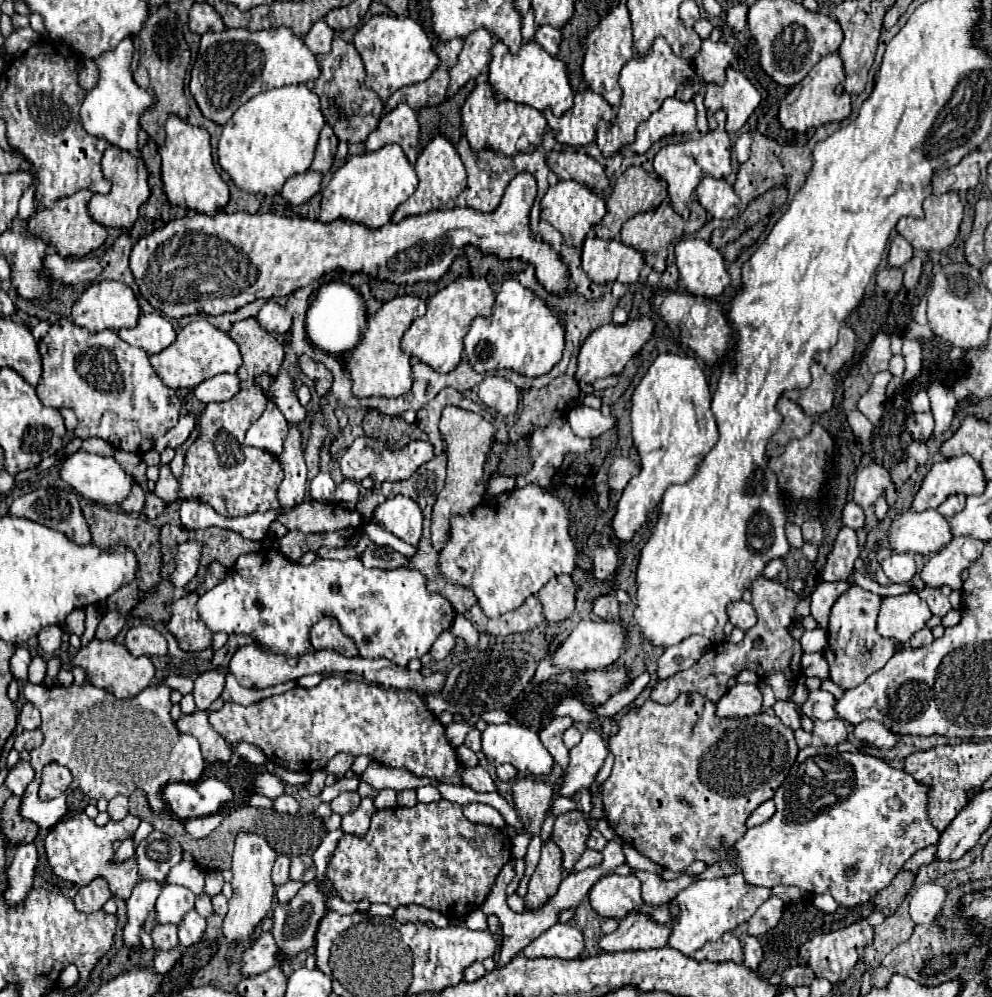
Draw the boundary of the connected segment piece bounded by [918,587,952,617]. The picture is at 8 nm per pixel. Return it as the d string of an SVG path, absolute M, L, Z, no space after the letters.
M924 587L924 589L918 591L918 595L928 603L930 611L932 611L934 615L938 615L938 617L944 617L944 615L952 609L948 597L942 595L942 591L936 589L936 587Z

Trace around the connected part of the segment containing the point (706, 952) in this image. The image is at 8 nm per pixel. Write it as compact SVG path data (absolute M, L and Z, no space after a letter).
M724 933L720 941L710 941L702 949L694 953L696 961L712 961L712 963L722 963L722 961L734 961L742 963L742 945L732 933Z

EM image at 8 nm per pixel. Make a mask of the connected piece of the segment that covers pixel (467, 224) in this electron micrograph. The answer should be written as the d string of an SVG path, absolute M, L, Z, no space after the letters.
M522 171L518 173L500 201L500 207L494 213L480 213L474 209L434 209L424 215L410 215L398 223L386 223L384 227L370 229L362 223L352 223L346 219L336 219L332 223L302 219L302 217L278 217L274 213L224 213L218 211L214 217L204 213L186 215L182 219L174 219L168 225L152 231L144 239L136 241L130 253L130 269L140 285L140 293L148 299L154 309L162 311L168 317L184 317L194 313L222 315L228 311L236 311L256 299L272 299L280 295L290 295L296 289L308 285L310 281L322 277L328 271L352 271L366 273L376 279L412 285L416 281L438 281L452 261L464 253L466 245L474 245L484 253L494 253L500 259L524 259L534 263L538 281L552 293L566 293L568 289L568 269L558 259L556 251L544 243L534 239L528 223L528 213L536 197L536 179Z

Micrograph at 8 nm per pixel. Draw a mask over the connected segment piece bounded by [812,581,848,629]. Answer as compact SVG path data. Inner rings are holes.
M820 583L816 591L812 593L812 617L816 619L820 629L828 627L830 609L836 603L836 599L848 589L848 583Z

